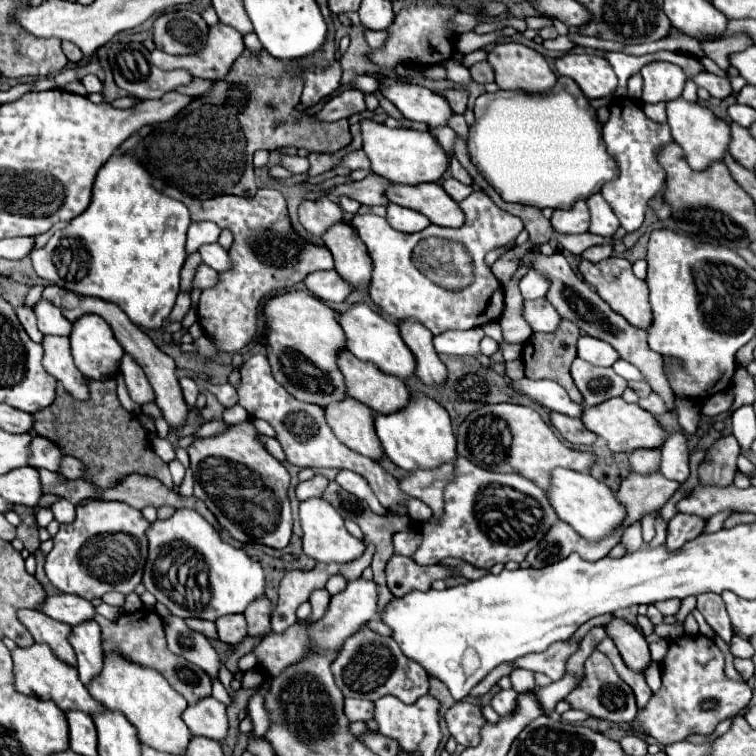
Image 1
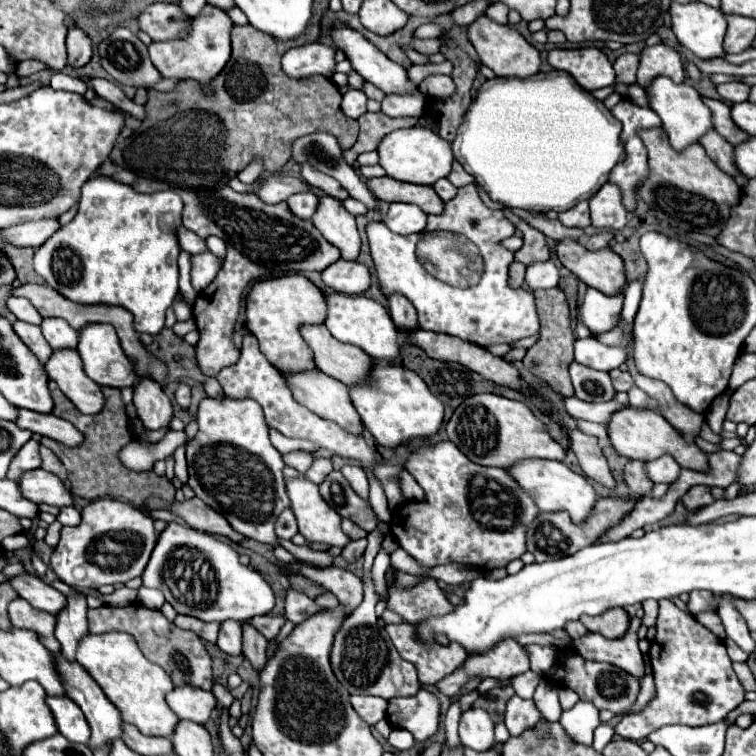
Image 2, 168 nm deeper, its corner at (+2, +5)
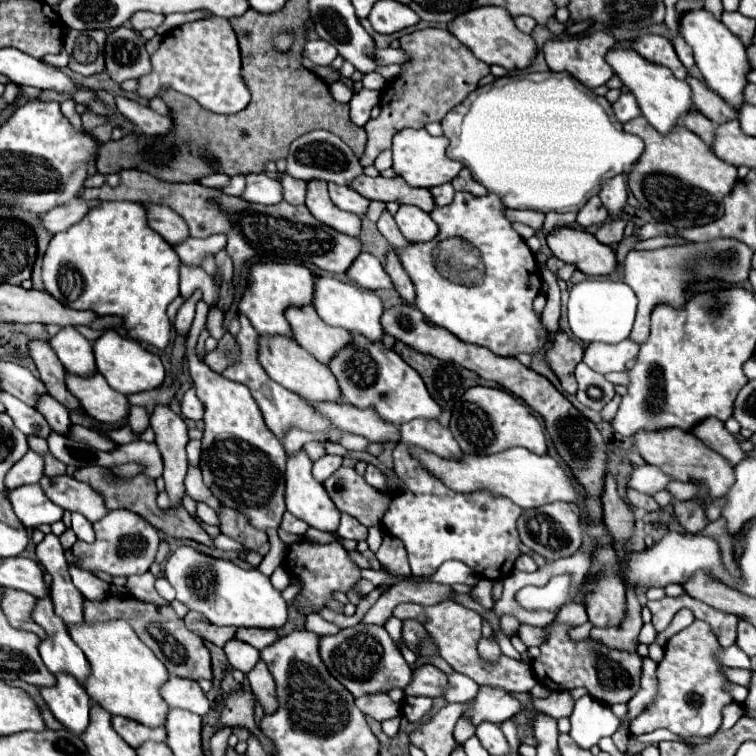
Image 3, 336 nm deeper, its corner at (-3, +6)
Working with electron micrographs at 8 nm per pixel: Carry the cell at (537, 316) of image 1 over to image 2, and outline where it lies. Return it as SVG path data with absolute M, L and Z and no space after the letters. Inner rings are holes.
M465 185L457 191L457 195L451 201L445 203L445 211L441 215L429 215L429 223L425 231L439 231L439 229L461 233L479 247L485 263L481 281L467 289L451 287L449 283L429 275L423 269L423 265L417 261L415 245L421 237L419 233L397 235L383 221L369 221L367 239L369 239L371 257L373 257L373 265L375 265L383 295L387 297L393 293L405 295L417 309L421 329L455 335L463 341L477 343L477 345L511 343L539 333L535 295L525 289L511 289L507 285L507 267L513 263L513 253L501 247L499 241L505 237L511 237L515 233L515 227L503 215L503 211L485 207L485 203L477 193L477 187Z

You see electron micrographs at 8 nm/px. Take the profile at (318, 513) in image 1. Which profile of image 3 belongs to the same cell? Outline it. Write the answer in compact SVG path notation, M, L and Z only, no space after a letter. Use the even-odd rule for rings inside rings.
M300 450L296 454L288 454L284 480L286 480L286 494L284 494L286 508L296 518L310 524L312 528L318 528L322 532L336 532L338 522L340 522L340 512L334 506L334 502L330 500L330 496L324 492L324 486L318 480L314 480L314 476L312 476L312 460L308 458L308 454L304 450Z

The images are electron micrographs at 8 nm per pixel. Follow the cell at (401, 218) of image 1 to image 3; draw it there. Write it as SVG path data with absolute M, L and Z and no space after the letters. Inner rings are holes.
M400 206L394 220L408 242L430 242L438 234L438 224L432 216L416 206Z

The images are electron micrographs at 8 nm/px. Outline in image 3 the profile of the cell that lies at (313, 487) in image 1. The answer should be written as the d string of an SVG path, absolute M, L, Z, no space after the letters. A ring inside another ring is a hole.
M326 454L324 458L320 458L318 462L314 462L314 478L318 482L324 482L328 476L332 476L338 468L342 466L342 458L340 456L332 456Z

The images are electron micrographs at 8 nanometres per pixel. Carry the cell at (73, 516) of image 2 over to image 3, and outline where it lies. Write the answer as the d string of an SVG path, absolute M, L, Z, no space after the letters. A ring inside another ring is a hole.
M72 514L72 530L78 540L94 542L94 528L82 514Z

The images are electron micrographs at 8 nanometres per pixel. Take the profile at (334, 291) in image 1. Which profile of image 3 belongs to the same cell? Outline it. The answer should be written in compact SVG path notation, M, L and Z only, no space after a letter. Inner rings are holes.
M362 252L354 260L354 264L348 270L348 278L366 290L378 290L378 288L392 290L394 288L394 284L390 280L390 276L386 274L384 266L380 264L380 260L368 252Z

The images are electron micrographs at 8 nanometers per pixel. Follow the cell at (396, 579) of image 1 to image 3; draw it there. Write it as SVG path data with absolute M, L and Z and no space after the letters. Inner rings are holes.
M444 600L438 602L434 606L420 606L420 604L400 604L398 608L394 608L394 616L400 620L418 620L426 626L428 634L432 636L432 640L438 646L440 656L454 668L454 672L466 674L468 678L472 678L476 684L492 684L492 686L500 686L512 694L516 692L530 692L536 684L534 672L530 668L530 664L520 664L512 658L500 656L500 660L496 662L486 662L480 654L478 654L478 640L482 638L482 616L476 614L474 610L464 608L458 602L452 600Z

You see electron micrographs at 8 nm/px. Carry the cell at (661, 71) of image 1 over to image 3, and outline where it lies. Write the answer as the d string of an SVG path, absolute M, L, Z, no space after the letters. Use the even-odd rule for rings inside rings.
M640 34L634 38L634 50L644 56L646 60L654 62L654 64L662 64L666 68L672 70L672 74L678 80L684 80L688 76L686 68L682 66L682 62L678 60L674 46L668 38L658 36L658 34Z

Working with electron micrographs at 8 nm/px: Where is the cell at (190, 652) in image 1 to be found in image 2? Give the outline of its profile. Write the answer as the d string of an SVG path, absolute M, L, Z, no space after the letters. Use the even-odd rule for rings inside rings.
M213 685L213 695L217 697L217 701L219 701L219 705L225 705L225 707L229 707L231 705L231 701L233 701L233 695L229 693L229 689L227 687L223 687L223 685Z

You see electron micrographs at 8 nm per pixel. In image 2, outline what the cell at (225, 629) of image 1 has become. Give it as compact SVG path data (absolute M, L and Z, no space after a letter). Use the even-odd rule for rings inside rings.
M223 621L219 627L217 645L221 651L225 651L229 655L241 655L241 623Z

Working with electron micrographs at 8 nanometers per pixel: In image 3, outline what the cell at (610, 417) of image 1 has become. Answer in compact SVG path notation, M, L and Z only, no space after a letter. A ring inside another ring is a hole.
M670 428L670 430L660 430L660 432L638 432L634 436L634 446L648 464L658 466L664 472L668 472L672 480L694 482L698 486L704 486L710 496L698 498L700 502L710 504L716 498L722 498L734 484L734 466L718 452L704 446L692 432L684 432L680 428Z

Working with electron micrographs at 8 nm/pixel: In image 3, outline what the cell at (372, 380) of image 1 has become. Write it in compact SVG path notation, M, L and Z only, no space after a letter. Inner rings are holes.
M310 304L288 306L284 314L290 322L294 340L322 364L328 364L330 358L352 340L352 334L344 328L330 328Z

